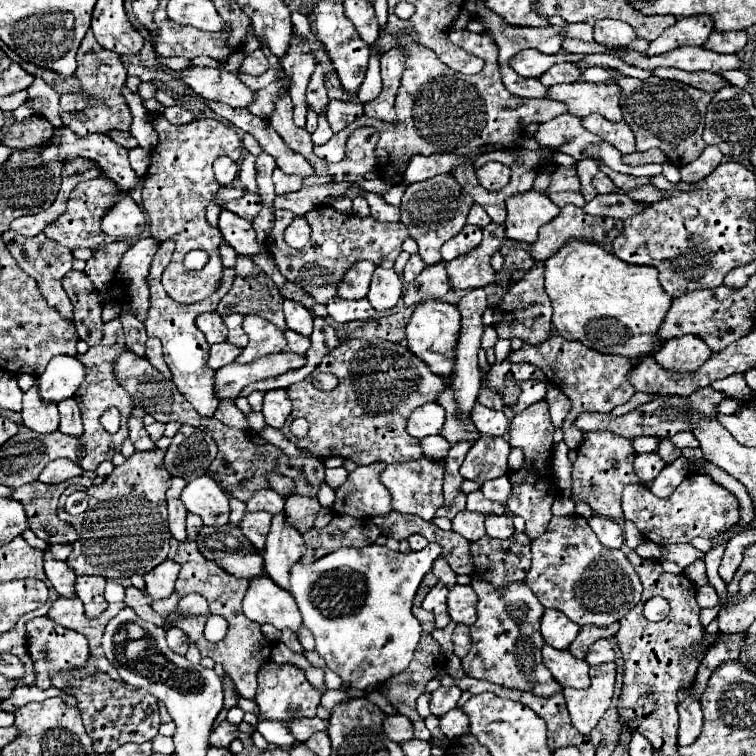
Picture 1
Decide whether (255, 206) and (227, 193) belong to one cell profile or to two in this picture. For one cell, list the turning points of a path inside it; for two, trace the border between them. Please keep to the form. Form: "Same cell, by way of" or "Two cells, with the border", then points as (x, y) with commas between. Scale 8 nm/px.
Two cells, with the border (218, 202), (227, 200), (238, 200), (239, 198), (242, 198), (245, 195), (245, 192), (247, 191)

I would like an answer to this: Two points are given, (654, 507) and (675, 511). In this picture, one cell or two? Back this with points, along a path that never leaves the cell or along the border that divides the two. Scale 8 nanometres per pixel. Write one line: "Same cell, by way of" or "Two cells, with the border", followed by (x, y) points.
Same cell, by way of (665, 510)

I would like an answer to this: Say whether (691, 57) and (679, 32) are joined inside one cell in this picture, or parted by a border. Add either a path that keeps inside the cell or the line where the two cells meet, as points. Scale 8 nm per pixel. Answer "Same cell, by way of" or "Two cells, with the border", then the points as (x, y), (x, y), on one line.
Two cells, with the border (643, 53), (643, 56), (651, 57), (659, 54), (664, 54), (665, 52), (670, 52), (671, 50), (675, 50), (675, 48), (680, 47), (703, 47)

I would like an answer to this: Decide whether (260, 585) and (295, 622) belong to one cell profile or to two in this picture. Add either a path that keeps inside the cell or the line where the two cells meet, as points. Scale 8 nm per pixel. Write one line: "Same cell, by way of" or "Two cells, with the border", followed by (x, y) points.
Same cell, by way of (269, 607)

